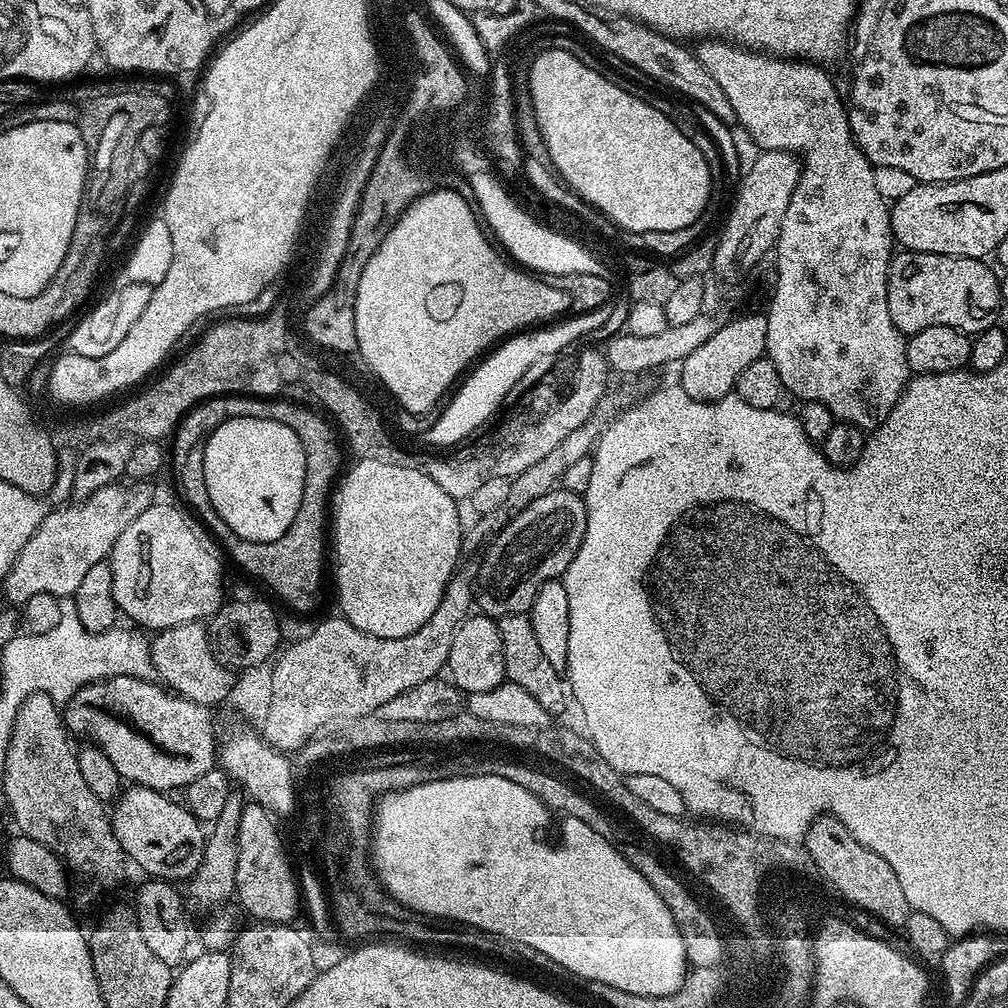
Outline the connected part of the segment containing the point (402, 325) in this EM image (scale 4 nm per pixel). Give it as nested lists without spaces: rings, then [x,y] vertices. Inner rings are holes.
[[[440,186],[433,191],[425,192],[423,196],[417,197],[405,212],[396,219],[396,223],[392,225],[392,229],[389,230],[382,242],[382,246],[376,251],[374,258],[370,258],[370,262],[366,262],[366,270],[362,270],[362,278],[358,282],[358,290],[356,291],[356,309],[354,310],[358,346],[363,358],[373,368],[374,374],[384,376],[384,380],[388,380],[388,384],[392,384],[392,388],[396,388],[396,392],[400,392],[400,400],[404,400],[404,404],[408,404],[408,408],[435,409],[449,395],[453,385],[469,371],[473,361],[481,354],[487,353],[497,342],[503,341],[521,330],[528,330],[533,326],[555,321],[569,311],[568,296],[562,294],[562,290],[554,290],[554,286],[550,286],[547,279],[536,274],[529,274],[527,271],[513,266],[499,252],[500,257],[496,253],[496,250],[498,251],[497,245],[487,236],[488,241],[484,237],[483,231],[485,232],[485,229],[474,211],[473,205],[451,188]]]

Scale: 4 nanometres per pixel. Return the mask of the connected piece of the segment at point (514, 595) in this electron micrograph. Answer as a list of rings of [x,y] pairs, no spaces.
[[[563,486],[542,494],[542,498],[534,498],[526,510],[519,512],[501,532],[495,533],[494,539],[487,545],[483,553],[484,561],[480,569],[474,572],[474,604],[483,615],[499,618],[518,614],[531,613],[532,603],[538,590],[546,582],[559,580],[564,571],[574,562],[574,554],[578,554],[578,546],[582,546],[582,538],[586,534],[586,506],[581,493],[568,492]]]

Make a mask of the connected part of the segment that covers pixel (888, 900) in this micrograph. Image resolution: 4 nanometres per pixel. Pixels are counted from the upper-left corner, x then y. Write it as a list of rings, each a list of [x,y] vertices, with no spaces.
[[[821,818],[809,828],[804,835],[803,845],[816,864],[816,872],[824,875],[824,880],[845,900],[864,912],[869,912],[876,920],[896,930],[903,929],[911,914],[912,907],[906,902],[906,890],[902,890],[902,882],[898,882],[898,874],[890,867],[890,862],[874,850],[862,846],[835,818]]]

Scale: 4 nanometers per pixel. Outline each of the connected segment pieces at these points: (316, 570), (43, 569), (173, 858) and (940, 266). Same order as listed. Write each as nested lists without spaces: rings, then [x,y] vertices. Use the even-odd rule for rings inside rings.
[[[201,447],[190,450],[186,462],[178,469],[178,476],[180,476],[180,488],[184,491],[185,498],[188,499],[187,507],[203,521],[208,531],[222,545],[223,551],[227,553],[230,560],[230,555],[232,555],[232,560],[238,567],[245,568],[252,576],[257,576],[278,599],[285,600],[294,611],[308,612],[315,606],[316,595],[320,592],[320,579],[324,576],[324,536],[326,540],[326,529],[330,524],[330,500],[302,500],[302,506],[298,506],[298,514],[294,518],[290,530],[286,530],[286,534],[282,534],[282,538],[278,538],[274,542],[259,544],[238,538],[238,534],[234,534],[234,530],[230,530],[230,526],[226,526],[226,522],[222,522],[218,510],[214,510],[214,506],[210,502],[210,494],[206,490],[204,451]]]
[[[115,482],[94,490],[79,502],[56,506],[30,534],[30,542],[22,546],[14,566],[2,578],[4,596],[9,605],[23,606],[34,594],[75,597],[82,577],[98,562],[108,560],[122,530],[154,503],[151,483]]]
[[[125,787],[115,801],[116,809],[111,809],[110,819],[125,857],[148,872],[144,874],[169,882],[188,882],[202,862],[206,832],[200,829],[203,827],[196,815],[183,803],[175,804],[172,798],[153,788]]]
[[[900,250],[892,257],[892,261],[888,264],[888,285],[886,286],[886,302],[890,306],[890,318],[894,318],[894,326],[898,326],[898,330],[905,334],[911,334],[918,330],[926,330],[926,326],[950,326],[957,328],[959,332],[975,334],[993,327],[997,323],[996,315],[1000,312],[1002,301],[1000,299],[1000,280],[990,269],[987,268],[983,259],[974,256],[947,256],[946,254],[934,254],[933,252],[910,252]]]

